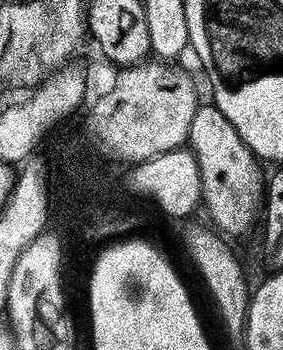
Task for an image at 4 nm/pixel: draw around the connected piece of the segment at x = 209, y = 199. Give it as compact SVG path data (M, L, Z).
M198 104L187 145L199 167L203 209L209 212L212 224L229 239L251 232L263 205L263 165L243 143L239 131L231 127L231 119L214 104Z

